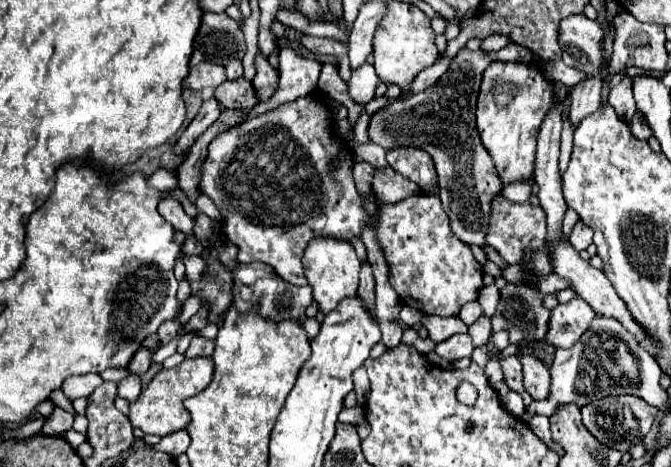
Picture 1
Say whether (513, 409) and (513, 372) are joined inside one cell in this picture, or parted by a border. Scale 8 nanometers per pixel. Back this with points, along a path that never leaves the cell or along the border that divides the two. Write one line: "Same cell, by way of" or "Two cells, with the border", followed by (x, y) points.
Two cells, with the border (511, 390), (516, 391), (516, 393), (519, 393), (522, 396), (525, 406)

